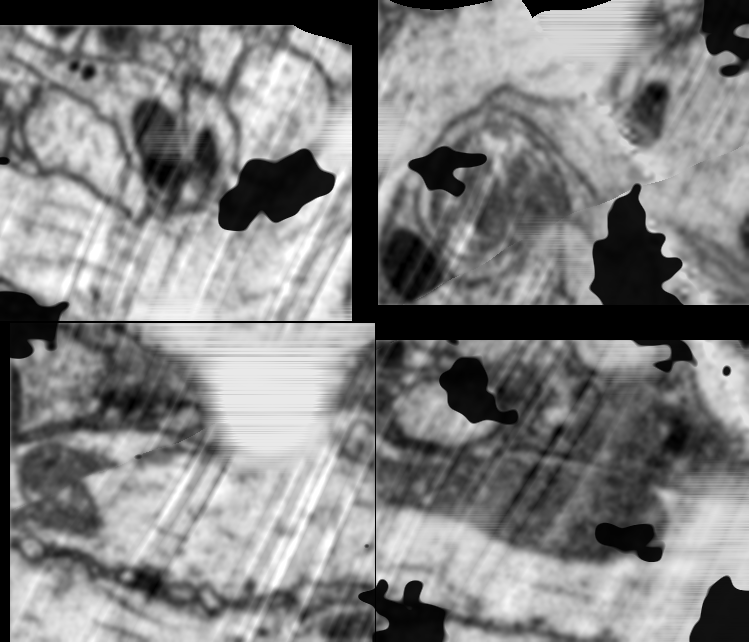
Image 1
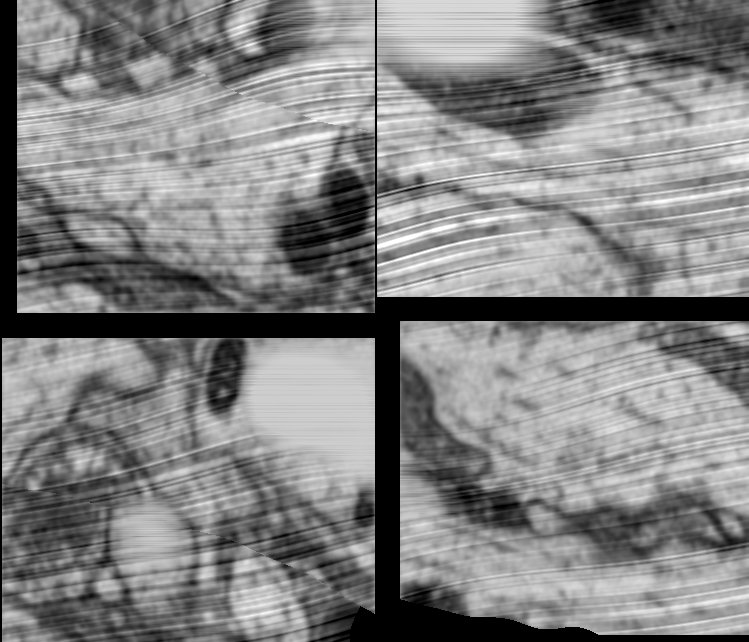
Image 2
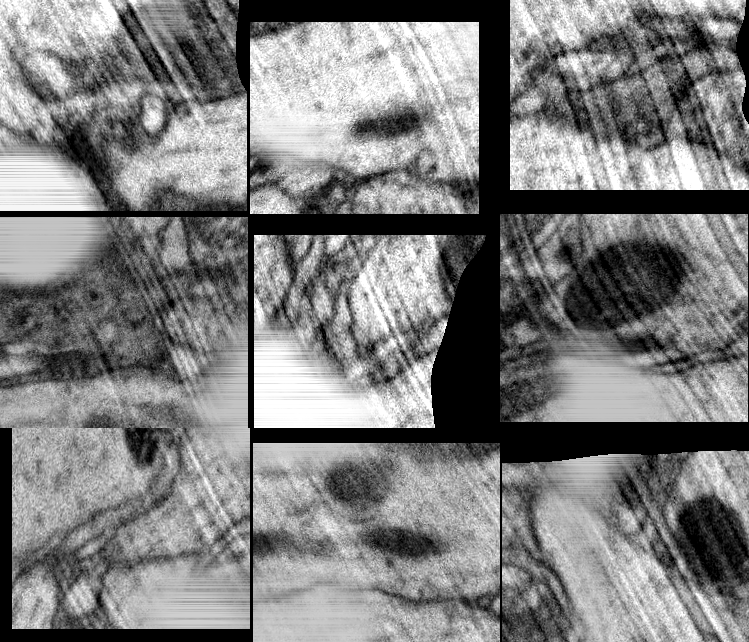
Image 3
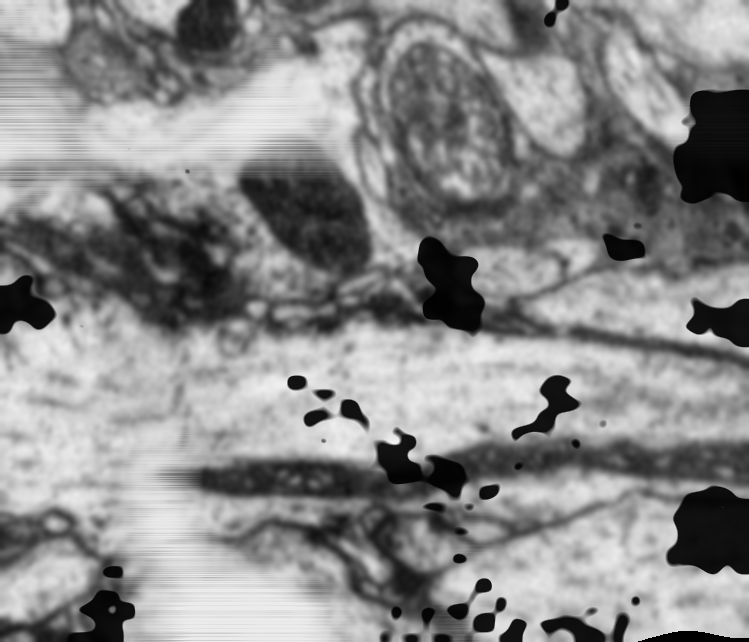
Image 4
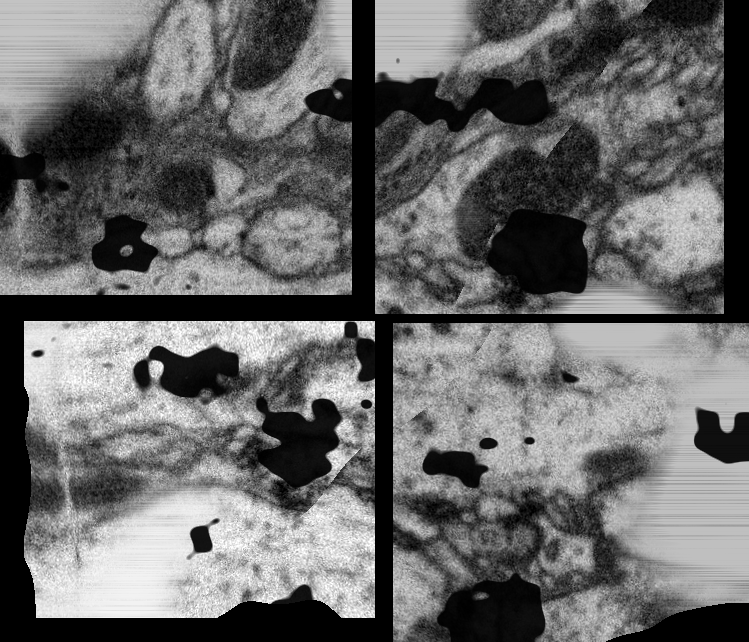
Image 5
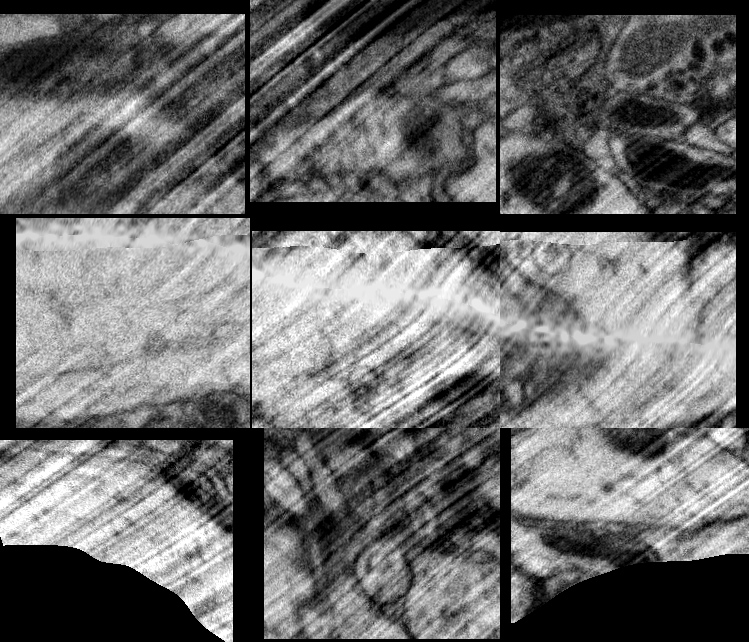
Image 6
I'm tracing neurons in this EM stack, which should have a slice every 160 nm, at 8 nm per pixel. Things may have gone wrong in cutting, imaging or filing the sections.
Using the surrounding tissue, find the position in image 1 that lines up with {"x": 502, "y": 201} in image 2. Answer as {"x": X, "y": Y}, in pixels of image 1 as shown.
{"x": 576, "y": 637}

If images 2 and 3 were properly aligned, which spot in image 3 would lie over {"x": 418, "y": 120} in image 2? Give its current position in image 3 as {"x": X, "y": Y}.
{"x": 458, "y": 517}

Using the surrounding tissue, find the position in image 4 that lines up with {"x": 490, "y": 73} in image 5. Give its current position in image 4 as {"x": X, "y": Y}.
{"x": 314, "y": 59}

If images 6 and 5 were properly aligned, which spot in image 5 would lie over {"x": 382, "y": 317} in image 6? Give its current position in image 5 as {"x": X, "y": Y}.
{"x": 431, "y": 366}

